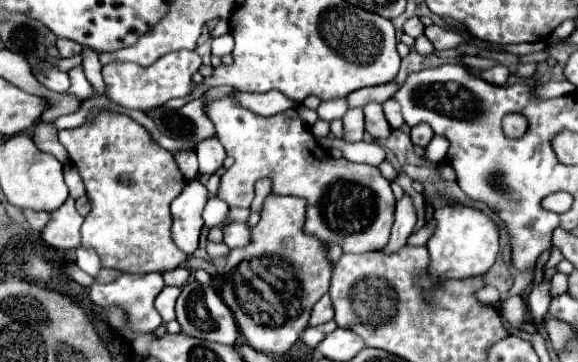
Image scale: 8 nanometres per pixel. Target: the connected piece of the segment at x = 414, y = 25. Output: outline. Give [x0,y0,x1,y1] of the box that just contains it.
[403,16,423,38]

